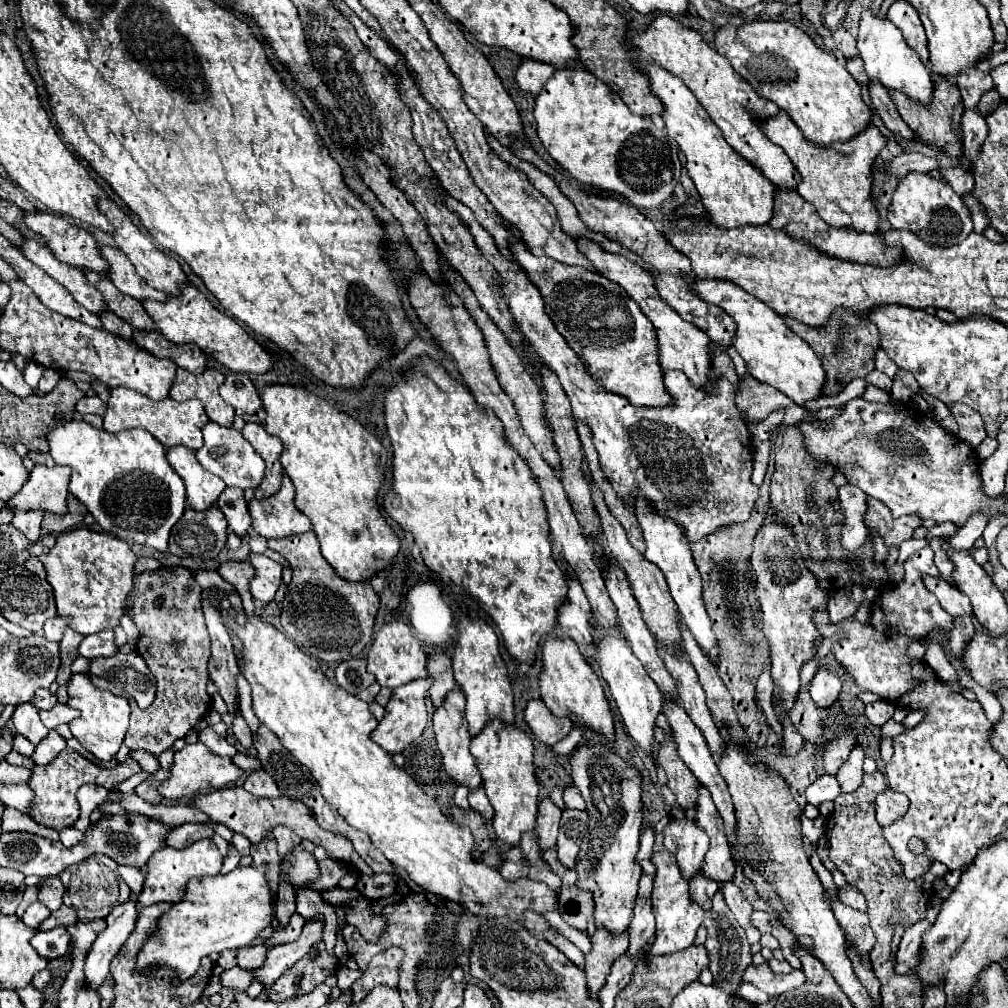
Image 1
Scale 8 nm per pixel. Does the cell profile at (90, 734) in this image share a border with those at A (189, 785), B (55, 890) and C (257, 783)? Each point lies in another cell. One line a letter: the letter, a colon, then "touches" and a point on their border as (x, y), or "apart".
A: apart
B: apart
C: apart

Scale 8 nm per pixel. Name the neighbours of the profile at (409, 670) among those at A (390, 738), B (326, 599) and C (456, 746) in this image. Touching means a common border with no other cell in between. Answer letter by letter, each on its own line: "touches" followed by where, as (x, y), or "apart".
A: touches (410, 681)
B: touches (371, 641)
C: apart

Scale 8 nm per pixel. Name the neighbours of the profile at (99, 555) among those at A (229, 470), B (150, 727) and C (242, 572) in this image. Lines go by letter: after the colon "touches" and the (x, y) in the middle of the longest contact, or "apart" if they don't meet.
A: apart
B: touches (132, 587)
C: apart

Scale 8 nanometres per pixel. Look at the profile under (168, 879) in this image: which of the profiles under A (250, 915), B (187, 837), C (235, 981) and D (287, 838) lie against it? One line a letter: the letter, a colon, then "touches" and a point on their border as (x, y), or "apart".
A: touches (193, 878)
B: touches (188, 845)
C: apart
D: apart

